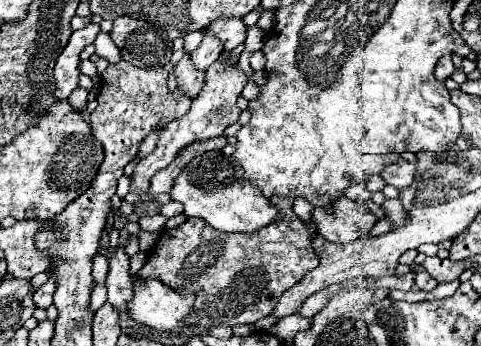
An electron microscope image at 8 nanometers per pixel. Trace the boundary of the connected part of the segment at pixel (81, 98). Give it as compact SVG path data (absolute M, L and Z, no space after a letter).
M75 88L73 92L71 92L71 96L67 98L67 102L73 106L73 110L77 110L77 112L83 112L85 110L85 106L87 106L87 90L83 90L83 88Z

